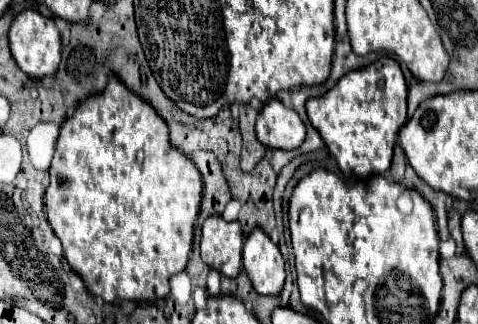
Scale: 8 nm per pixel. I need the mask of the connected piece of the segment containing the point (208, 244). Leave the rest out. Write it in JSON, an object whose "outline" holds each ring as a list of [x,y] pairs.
{"outline":[[[212,216],[202,226],[200,254],[202,260],[226,274],[236,278],[242,268],[242,244],[244,234],[240,222],[226,222],[222,216]]]}

